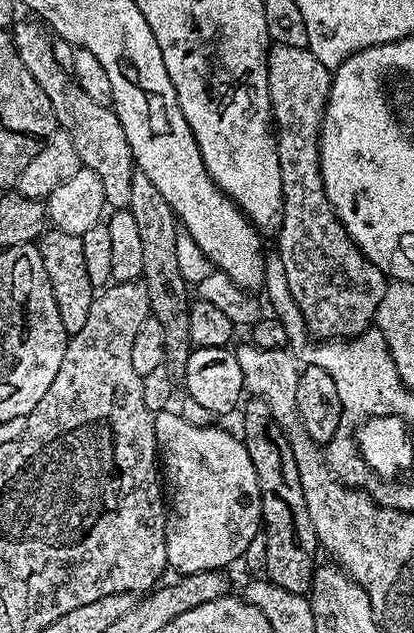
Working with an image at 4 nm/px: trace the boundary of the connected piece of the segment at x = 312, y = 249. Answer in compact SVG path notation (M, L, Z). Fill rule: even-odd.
M272 43L269 46L268 92L270 93L270 101L272 102L274 134L276 137L276 148L278 149L278 169L282 169L282 193L284 194L284 212L282 213L282 225L278 232L278 238L280 238L278 250L282 257L282 265L286 269L286 285L290 285L290 293L294 297L298 309L302 309L302 317L306 321L309 332L320 341L327 341L329 339L352 339L373 326L376 314L378 313L378 305L382 305L382 297L386 293L389 285L389 280L380 272L378 265L371 263L360 252L355 241L348 236L343 221L338 218L335 209L330 205L330 201L326 197L324 186L322 185L322 173L320 172L320 123L324 119L324 110L328 104L328 94L332 88L332 76L333 72L330 68L322 65L322 61L318 61L318 57L314 57L314 53L310 53L307 47L291 47L290 45L278 45L277 43Z

